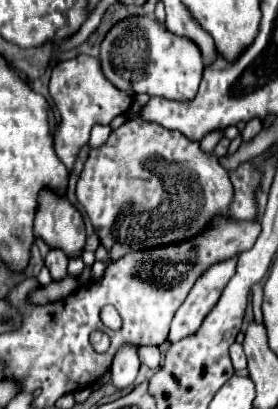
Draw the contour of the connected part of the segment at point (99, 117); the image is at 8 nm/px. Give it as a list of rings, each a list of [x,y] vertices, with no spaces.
[[[78,55],[54,67],[52,79],[50,79],[50,95],[62,117],[56,129],[56,153],[68,169],[72,169],[80,147],[88,143],[92,125],[96,123],[108,125],[116,115],[124,115],[134,103],[134,93],[116,89],[104,77],[100,69],[100,59],[88,57],[88,55]]]

